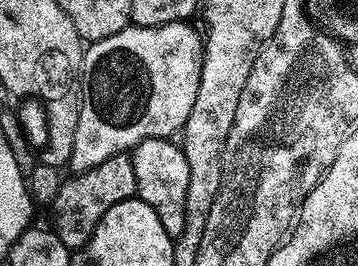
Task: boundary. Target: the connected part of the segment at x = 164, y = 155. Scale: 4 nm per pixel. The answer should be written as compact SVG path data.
M148 138L132 150L133 191L137 199L148 202L160 218L160 226L172 238L184 234L186 203L188 202L188 158L181 147L170 138Z

